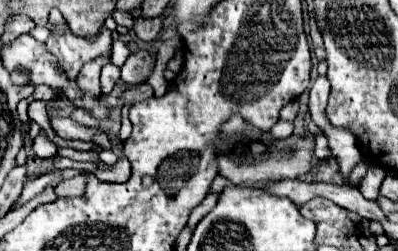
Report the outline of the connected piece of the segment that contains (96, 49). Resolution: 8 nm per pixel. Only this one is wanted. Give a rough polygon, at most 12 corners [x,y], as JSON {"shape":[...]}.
{"shape":[[50,27],[46,47],[70,79],[80,67],[110,53],[112,37],[86,41],[70,27]]}

